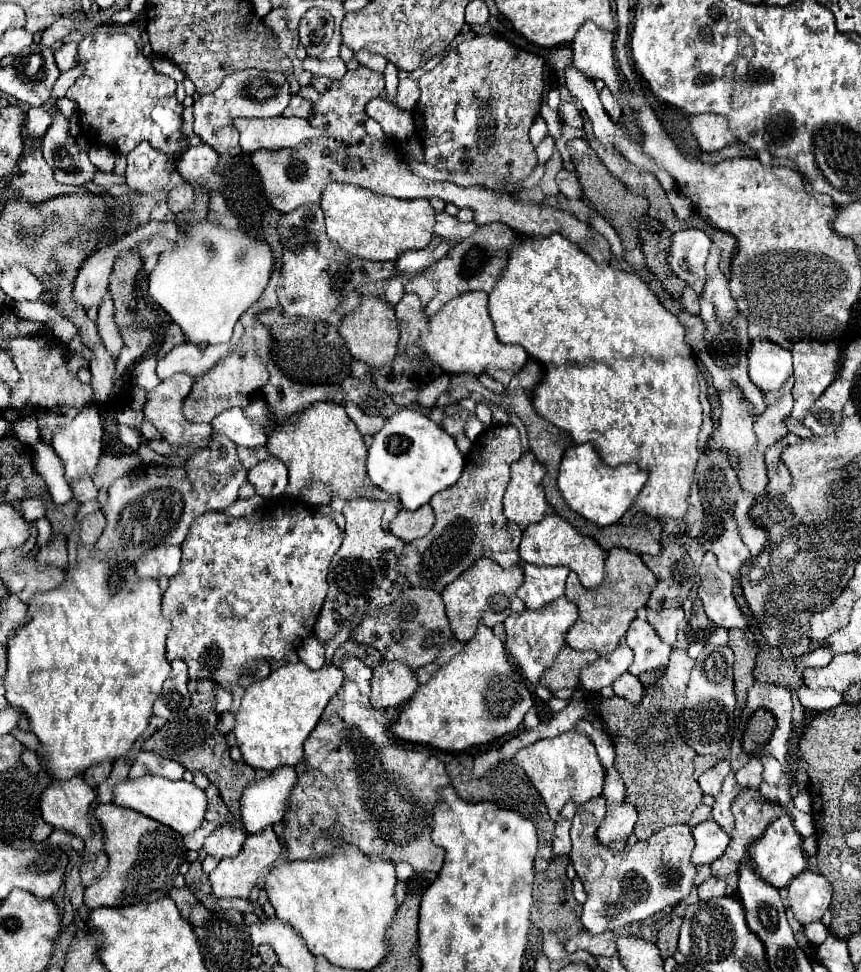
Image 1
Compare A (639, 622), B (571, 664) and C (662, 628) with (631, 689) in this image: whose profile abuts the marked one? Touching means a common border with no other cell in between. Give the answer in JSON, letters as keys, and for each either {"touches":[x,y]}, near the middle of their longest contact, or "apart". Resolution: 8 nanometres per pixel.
{"A":{"touches":[633,674]},"B":"apart","C":"apart"}

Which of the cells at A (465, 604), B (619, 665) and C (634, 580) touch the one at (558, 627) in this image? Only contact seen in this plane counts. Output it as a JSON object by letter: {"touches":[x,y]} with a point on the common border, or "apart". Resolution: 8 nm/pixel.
{"A":{"touches":[512,613]},"B":"apart","C":{"touches":[575,620]}}

